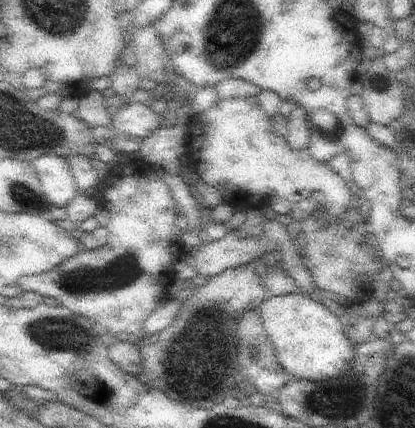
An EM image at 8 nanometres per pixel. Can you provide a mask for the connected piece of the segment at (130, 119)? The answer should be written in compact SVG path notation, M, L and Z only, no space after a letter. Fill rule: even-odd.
M141 102L120 108L112 118L115 127L121 129L122 137L142 137L144 140L162 126L162 116Z

